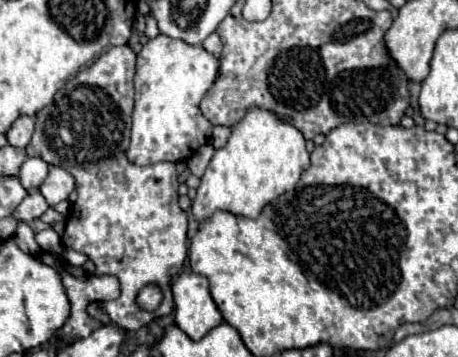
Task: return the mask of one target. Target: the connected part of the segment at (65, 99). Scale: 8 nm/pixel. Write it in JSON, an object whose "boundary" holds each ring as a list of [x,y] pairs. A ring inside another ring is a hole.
{"boundary":[[[125,44],[125,46],[115,46],[115,48],[107,50],[107,52],[105,52],[103,56],[99,56],[91,66],[83,68],[75,78],[71,78],[71,80],[65,84],[65,88],[61,88],[61,90],[55,94],[53,102],[47,104],[47,106],[37,114],[33,138],[31,138],[29,146],[25,148],[29,156],[41,156],[47,164],[61,166],[61,168],[69,170],[69,172],[77,178],[75,190],[77,190],[77,194],[79,194],[79,200],[75,202],[75,206],[71,208],[71,212],[69,212],[69,216],[67,216],[63,244],[69,246],[69,248],[73,248],[73,250],[77,250],[77,252],[87,254],[87,256],[95,262],[95,266],[97,266],[95,274],[113,274],[113,276],[119,276],[119,282],[121,282],[121,298],[111,300],[110,302],[99,301],[97,304],[99,304],[99,310],[101,310],[103,314],[107,314],[107,316],[111,318],[111,322],[117,324],[117,326],[121,326],[123,330],[139,330],[141,326],[149,324],[151,320],[155,320],[155,318],[159,318],[159,316],[163,316],[163,314],[169,314],[169,312],[173,310],[171,282],[173,282],[173,278],[181,272],[181,266],[183,266],[183,262],[185,262],[185,258],[187,258],[187,214],[185,214],[185,212],[179,208],[179,204],[177,204],[177,200],[179,200],[179,196],[177,196],[177,186],[179,186],[179,182],[177,182],[175,164],[173,164],[173,162],[159,162],[159,164],[155,164],[155,166],[133,166],[133,164],[129,164],[129,160],[127,160],[127,156],[125,156],[125,150],[127,150],[127,146],[129,146],[129,132],[131,132],[135,60],[137,60],[137,54],[133,52],[133,48],[131,48],[129,44]],[[149,284],[157,284],[157,286],[161,288],[161,294],[163,294],[163,302],[161,302],[159,310],[155,310],[155,312],[145,312],[145,310],[139,306],[139,302],[137,302],[139,290],[141,290],[143,286],[149,286]]]}

